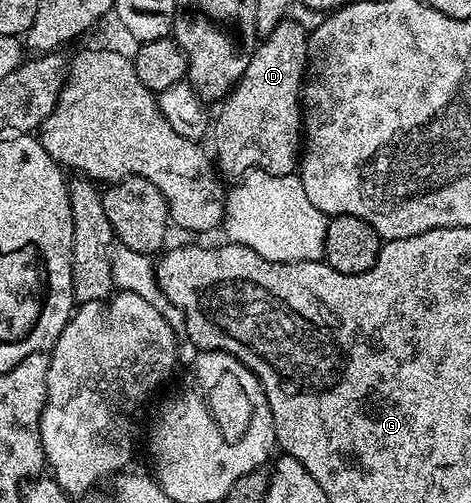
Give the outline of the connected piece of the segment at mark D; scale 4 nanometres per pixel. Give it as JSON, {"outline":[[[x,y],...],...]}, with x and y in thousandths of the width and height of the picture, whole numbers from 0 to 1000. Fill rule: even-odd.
{"outline":[[[601,40],[586,58],[569,70],[563,70],[546,85],[544,97],[533,105],[531,125],[527,135],[518,135],[518,143],[505,155],[505,165],[490,177],[488,185],[480,189],[471,209],[471,229],[459,235],[459,250],[463,243],[463,314],[459,306],[459,330],[473,348],[480,346],[488,354],[503,356],[535,338],[556,338],[561,344],[582,348],[624,346],[628,332],[637,322],[637,292],[645,282],[645,252],[641,247],[641,205],[637,201],[641,191],[641,167],[645,149],[650,145],[650,78],[654,74],[652,54],[641,54],[633,44],[616,44],[618,40]]]}

